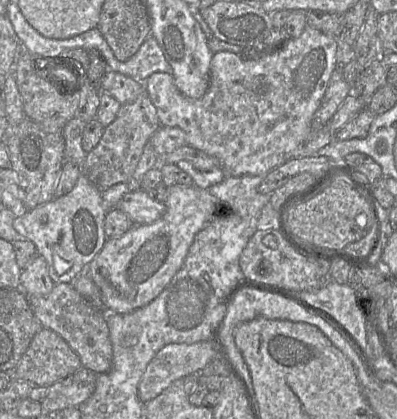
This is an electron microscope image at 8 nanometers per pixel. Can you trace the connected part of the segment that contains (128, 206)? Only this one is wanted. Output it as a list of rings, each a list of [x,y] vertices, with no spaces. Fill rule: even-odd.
[[[144,190],[131,191],[117,205],[132,220],[134,225],[152,224],[166,212],[166,204],[152,199]]]

